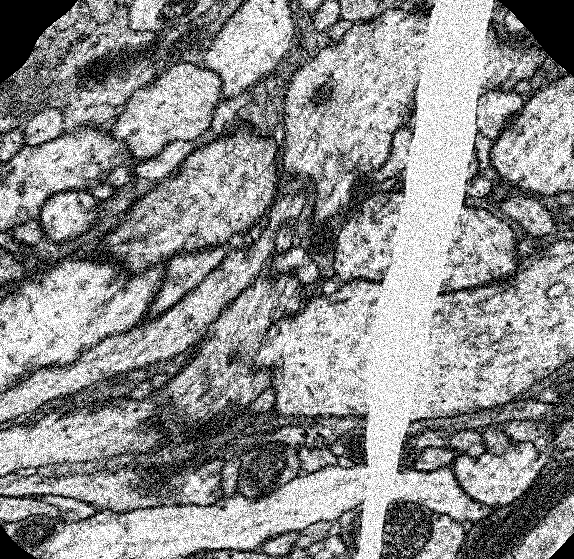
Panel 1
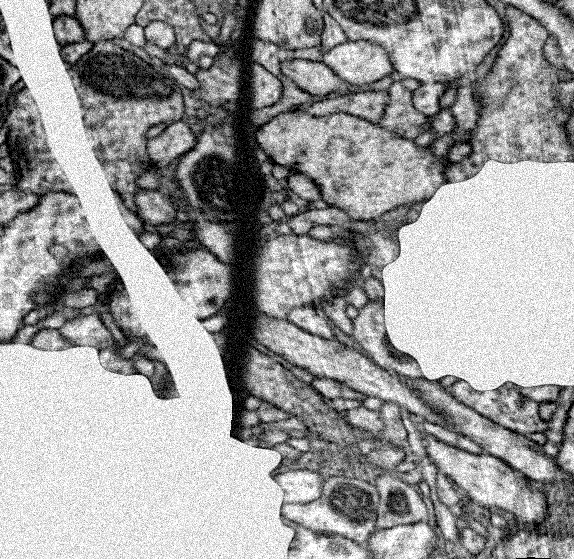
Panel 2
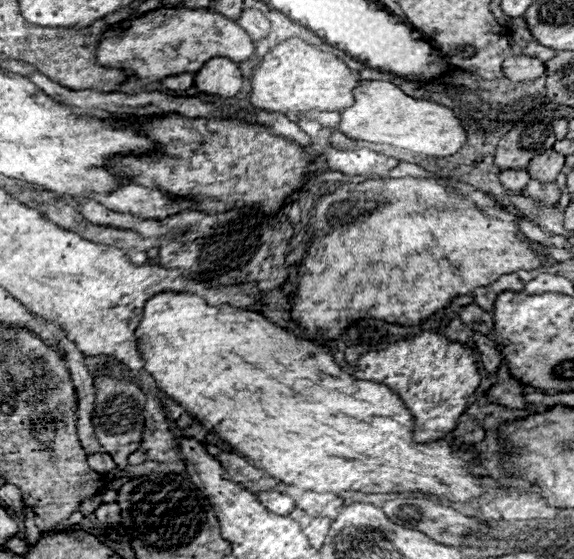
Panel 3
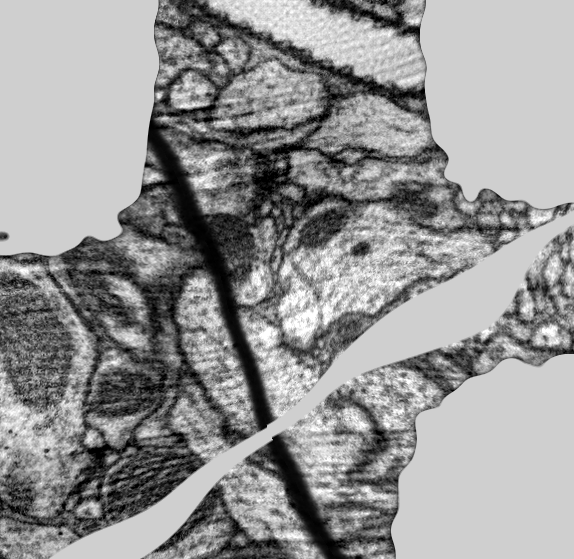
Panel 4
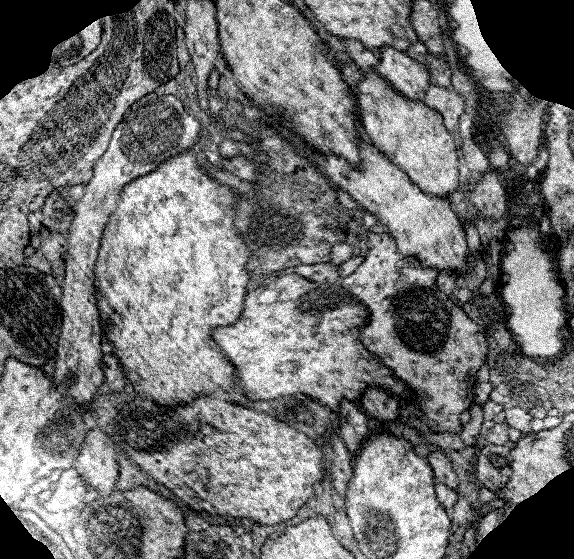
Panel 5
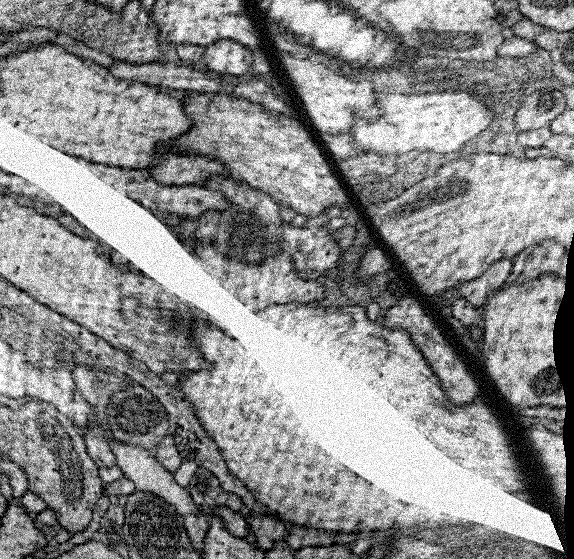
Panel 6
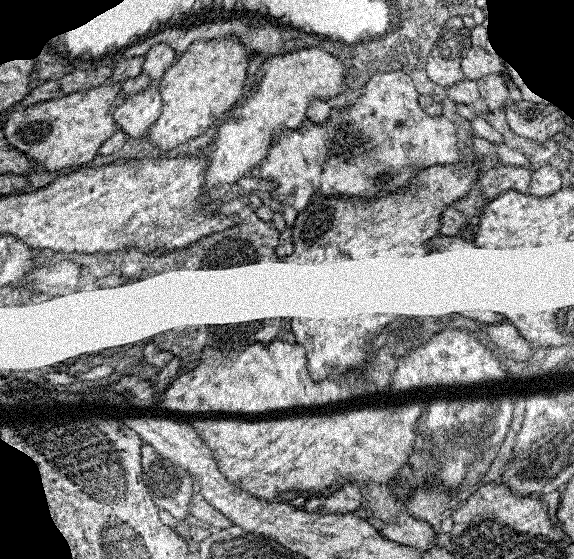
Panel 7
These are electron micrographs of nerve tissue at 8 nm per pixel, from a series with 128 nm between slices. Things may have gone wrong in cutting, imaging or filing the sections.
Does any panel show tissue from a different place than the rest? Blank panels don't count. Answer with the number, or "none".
2

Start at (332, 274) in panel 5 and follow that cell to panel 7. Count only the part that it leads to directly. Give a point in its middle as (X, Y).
(285, 247)

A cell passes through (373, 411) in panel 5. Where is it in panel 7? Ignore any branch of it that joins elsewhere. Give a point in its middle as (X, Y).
(453, 224)

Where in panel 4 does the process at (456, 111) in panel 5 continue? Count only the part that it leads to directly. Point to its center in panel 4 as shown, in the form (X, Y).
(235, 50)

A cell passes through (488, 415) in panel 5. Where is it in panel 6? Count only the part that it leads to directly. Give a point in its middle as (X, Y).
(533, 138)

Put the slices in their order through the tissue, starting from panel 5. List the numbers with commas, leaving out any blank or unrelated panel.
5, 7, 4, 3, 6, 1

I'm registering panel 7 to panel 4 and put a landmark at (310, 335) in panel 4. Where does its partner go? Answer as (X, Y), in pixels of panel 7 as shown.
(346, 340)

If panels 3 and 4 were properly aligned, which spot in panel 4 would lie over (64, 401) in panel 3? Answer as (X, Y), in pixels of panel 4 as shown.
(68, 368)

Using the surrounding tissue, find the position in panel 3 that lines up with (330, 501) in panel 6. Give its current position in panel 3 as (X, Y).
(355, 468)

